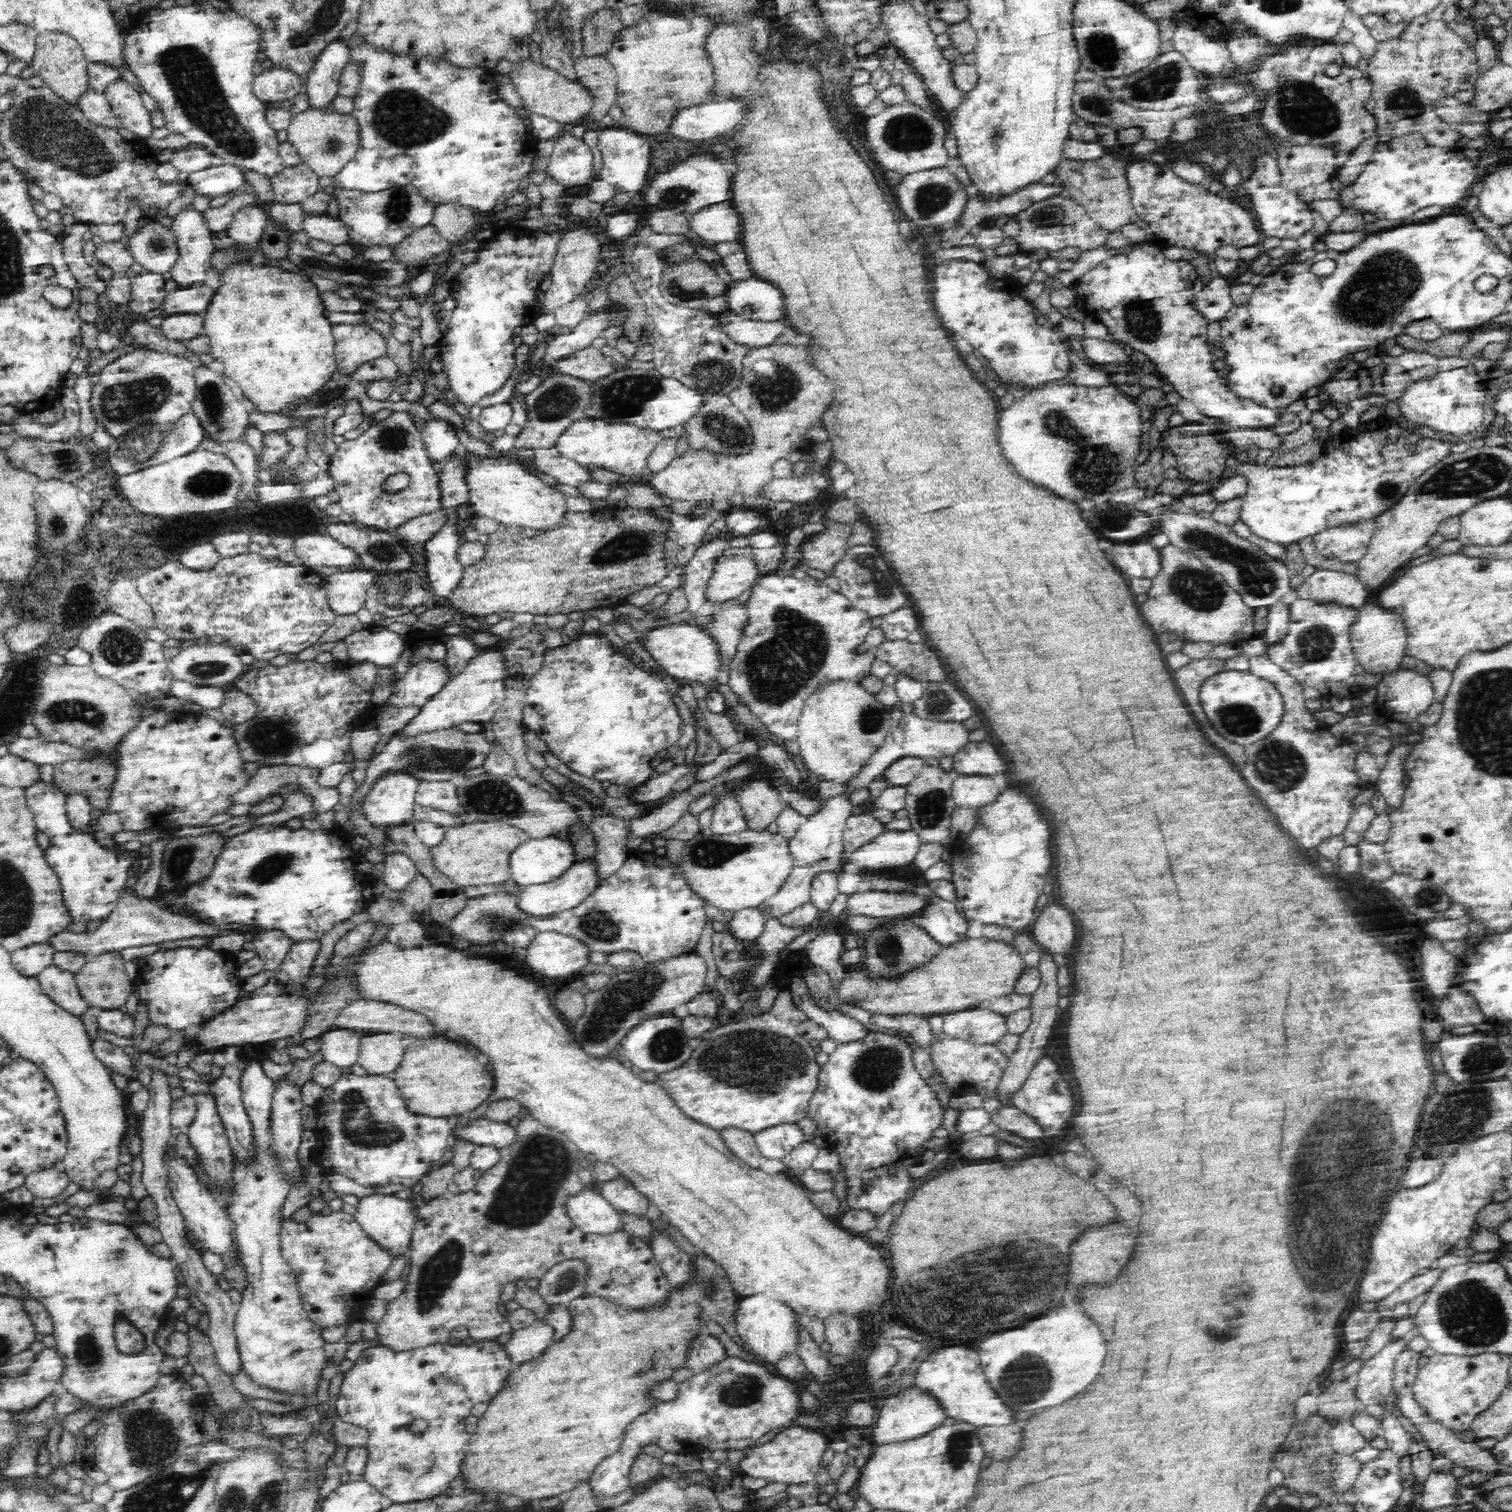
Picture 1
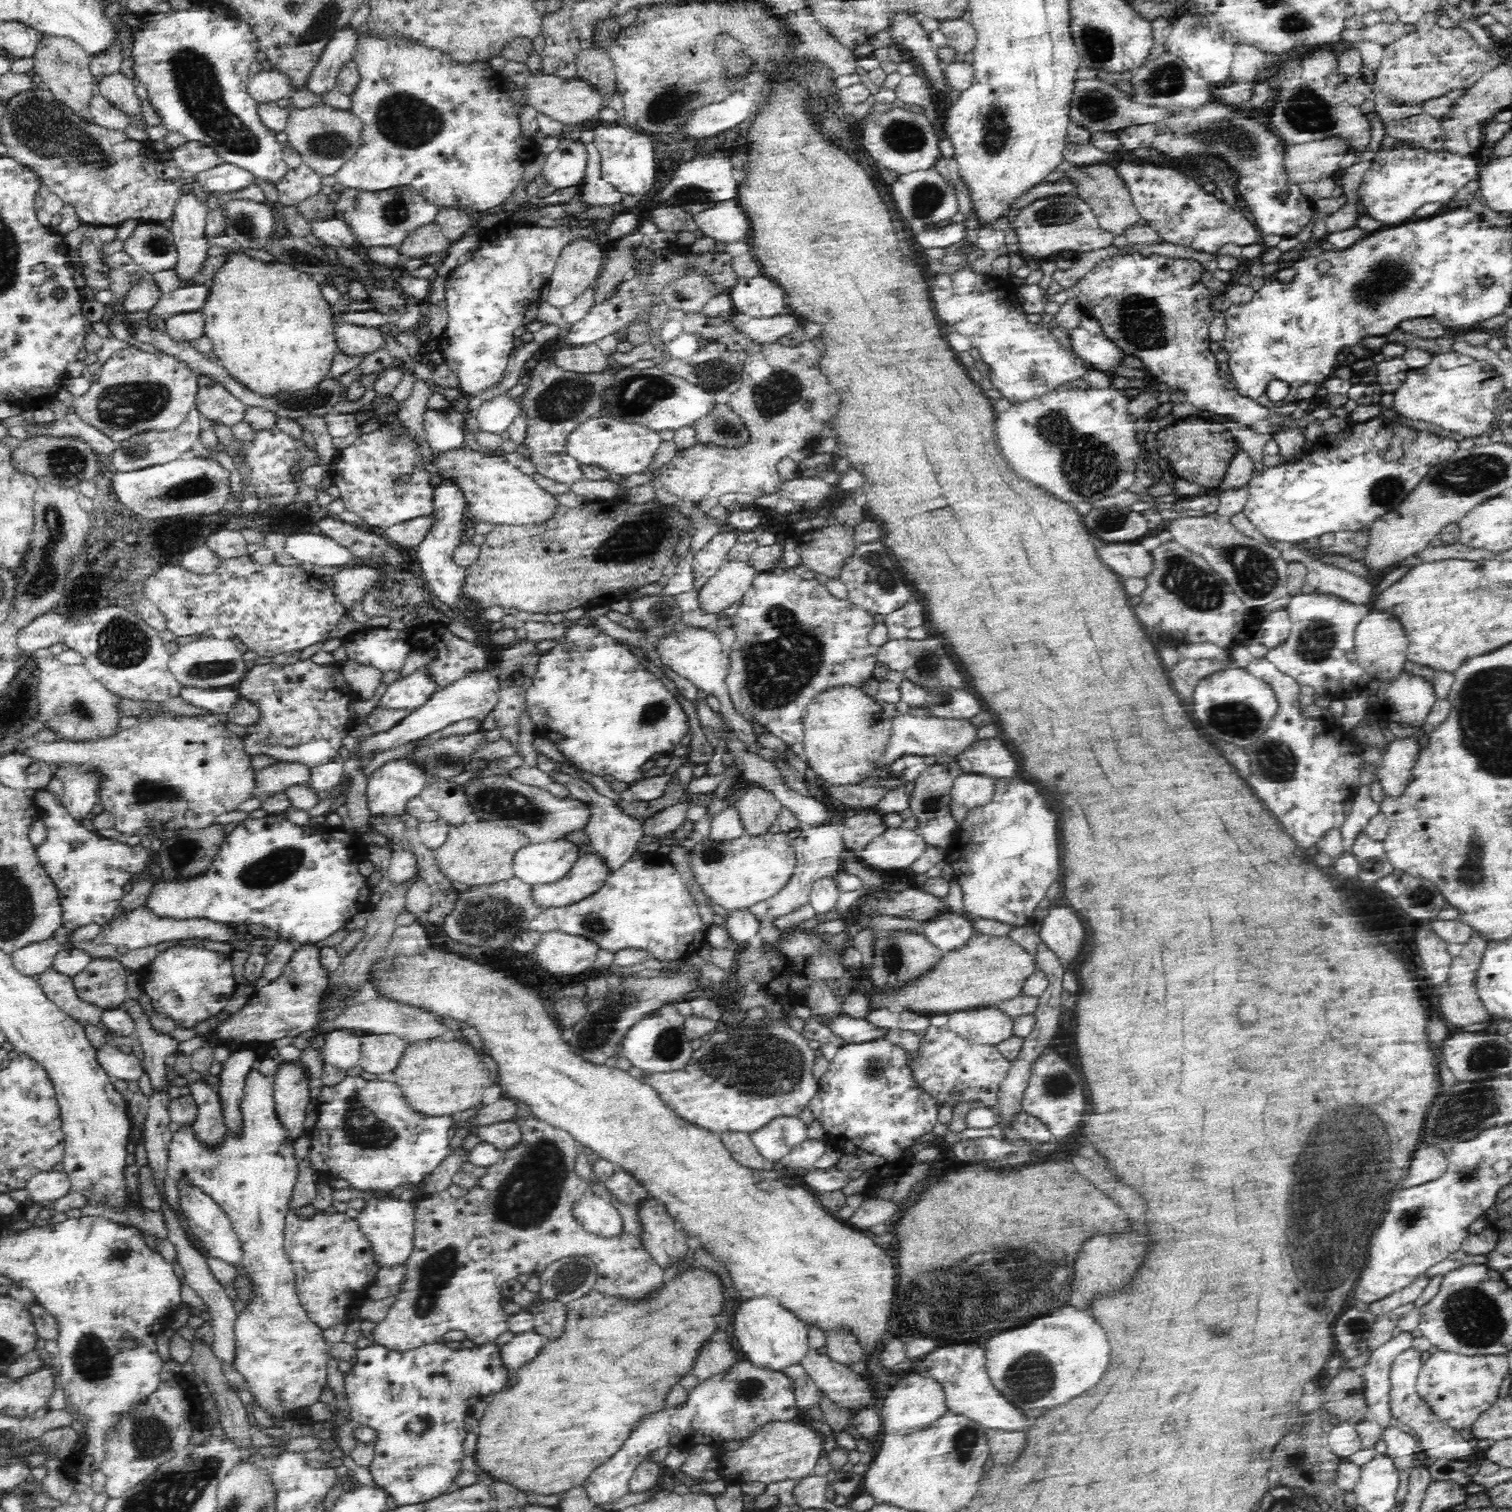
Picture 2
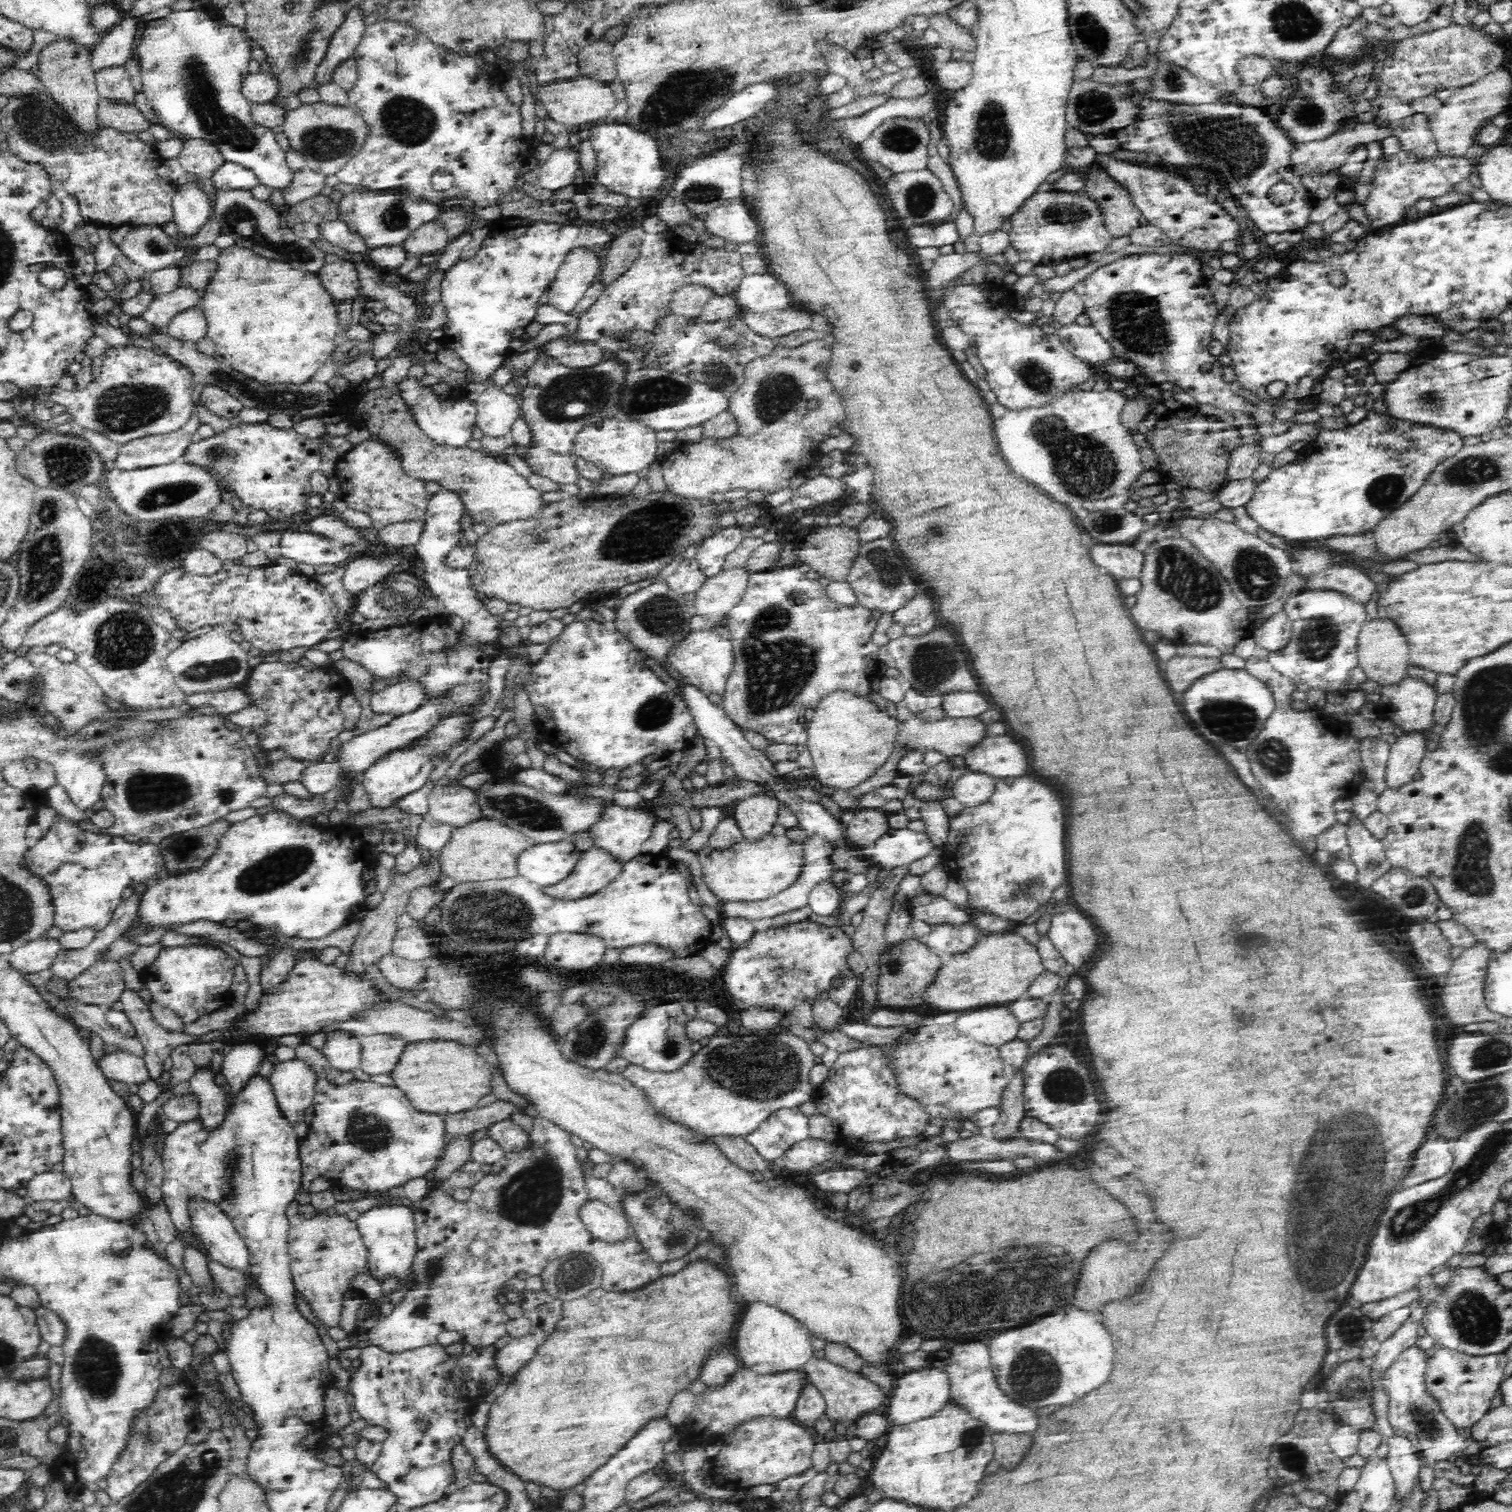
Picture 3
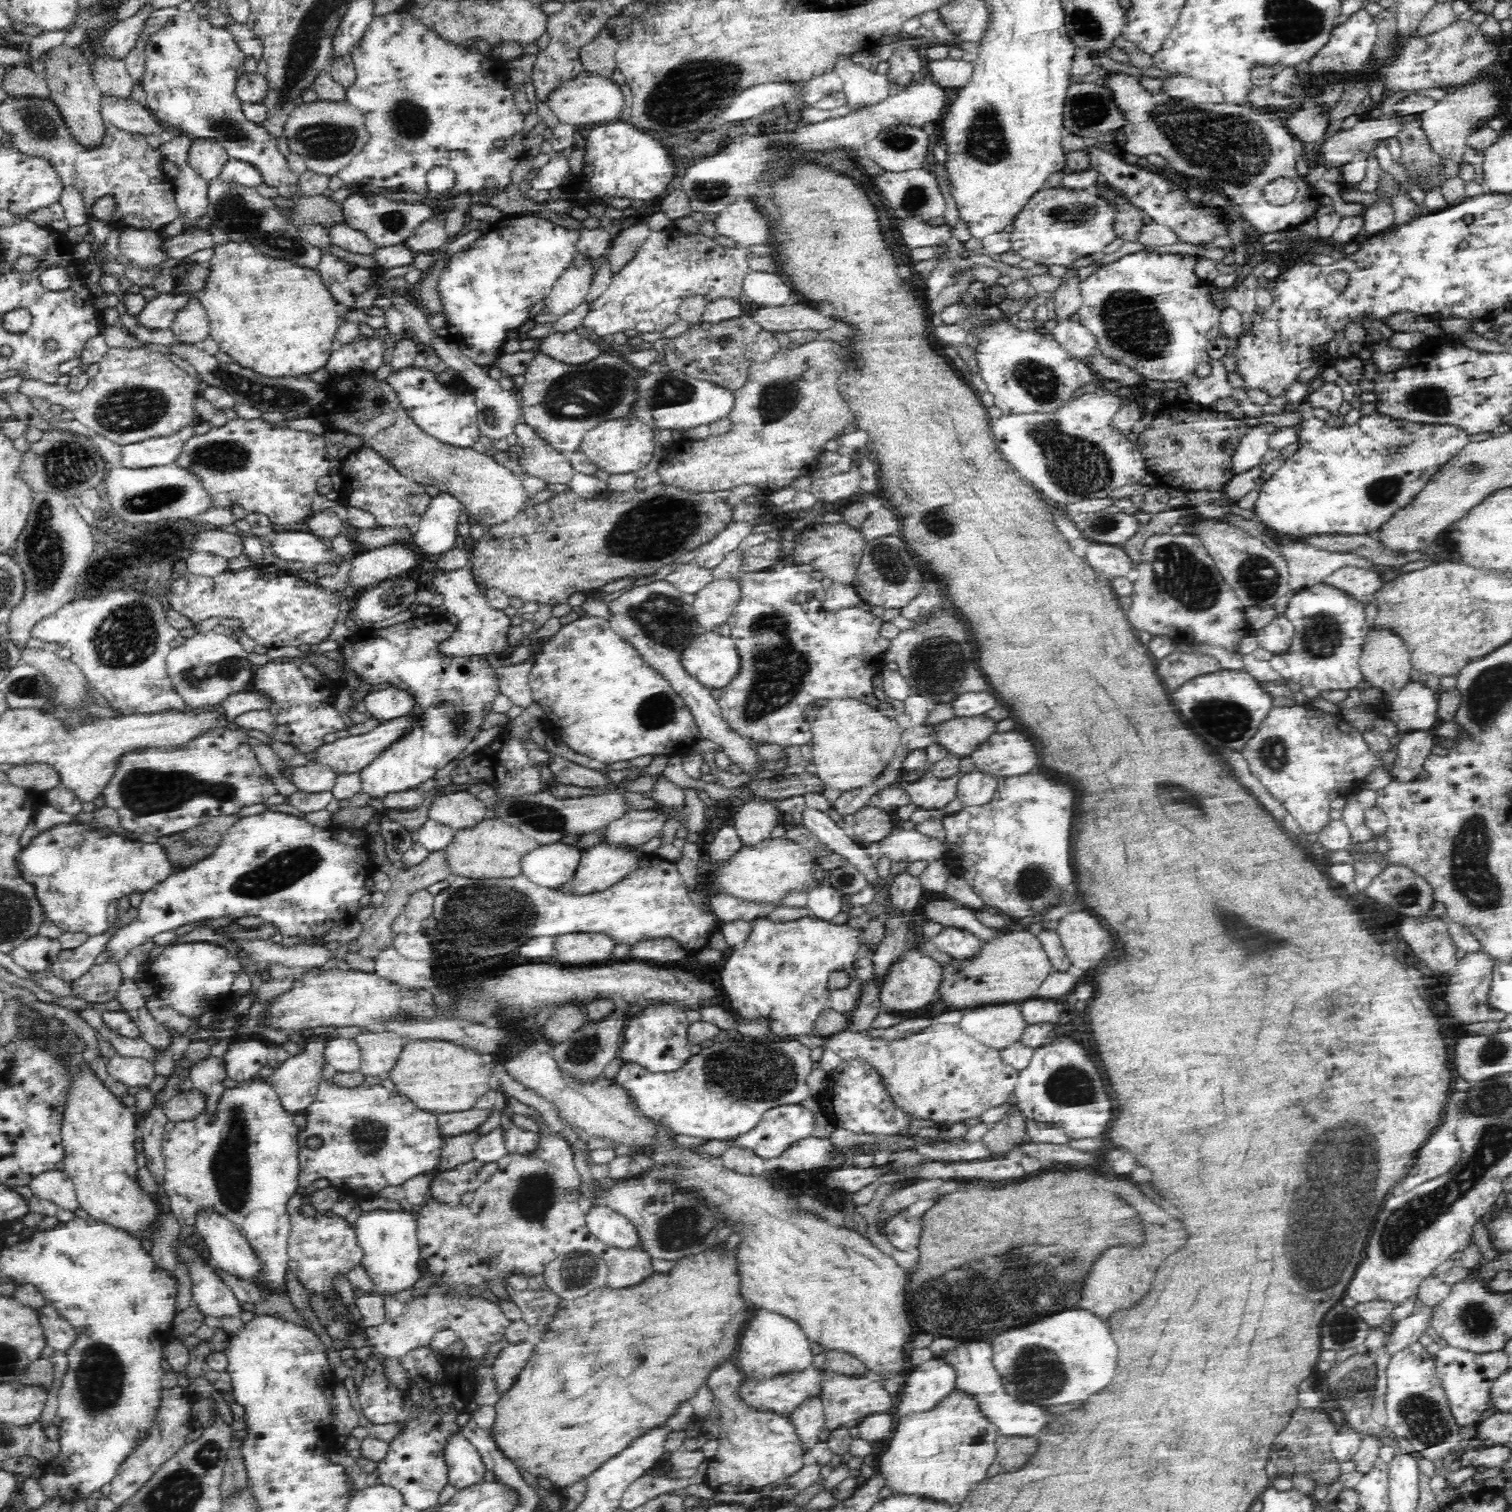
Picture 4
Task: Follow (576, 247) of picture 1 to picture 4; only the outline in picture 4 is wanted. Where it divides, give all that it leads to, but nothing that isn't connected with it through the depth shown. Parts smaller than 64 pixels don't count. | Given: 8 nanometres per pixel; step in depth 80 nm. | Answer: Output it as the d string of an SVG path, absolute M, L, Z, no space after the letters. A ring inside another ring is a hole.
M574 254L572 262L554 282L542 309L564 316L580 306L591 288L598 264L586 254Z

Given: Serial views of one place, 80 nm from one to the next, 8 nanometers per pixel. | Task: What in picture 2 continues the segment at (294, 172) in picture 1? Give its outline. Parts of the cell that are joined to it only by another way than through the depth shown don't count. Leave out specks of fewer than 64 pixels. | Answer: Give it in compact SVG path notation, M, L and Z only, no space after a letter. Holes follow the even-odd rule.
M304 163L288 169L284 176L275 182L279 194L277 205L285 205L287 208L296 207L306 198L320 193L321 179L322 176Z

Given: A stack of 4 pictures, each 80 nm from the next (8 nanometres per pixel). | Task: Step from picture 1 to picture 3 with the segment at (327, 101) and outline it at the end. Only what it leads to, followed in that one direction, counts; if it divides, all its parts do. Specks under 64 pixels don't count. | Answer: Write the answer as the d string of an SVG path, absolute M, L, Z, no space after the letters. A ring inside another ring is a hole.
M360 5L344 20L340 28L333 32L324 58L316 67L312 87L332 84L334 71L344 60L354 54L354 49L363 37L367 20L362 18Z

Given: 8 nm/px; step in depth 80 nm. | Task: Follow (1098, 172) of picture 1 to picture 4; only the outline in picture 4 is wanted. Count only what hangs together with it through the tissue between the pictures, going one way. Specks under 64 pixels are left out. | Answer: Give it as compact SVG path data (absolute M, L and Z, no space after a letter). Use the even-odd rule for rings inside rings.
M1096 181L1094 187L1096 194L1103 198L1106 203L1110 203L1112 209L1116 210L1114 224L1112 224L1114 235L1127 242L1135 241L1138 232L1140 232L1140 227L1145 225L1145 217L1142 210L1134 207L1128 201L1128 197L1124 197L1118 190L1114 190L1114 187L1108 182Z

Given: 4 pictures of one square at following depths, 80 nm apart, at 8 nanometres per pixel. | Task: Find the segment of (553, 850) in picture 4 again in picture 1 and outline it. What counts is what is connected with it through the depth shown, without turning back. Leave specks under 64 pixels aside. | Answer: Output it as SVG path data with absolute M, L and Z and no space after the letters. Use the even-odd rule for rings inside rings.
M555 836L528 838L509 856L509 871L521 887L548 884L574 863L575 852L569 840Z

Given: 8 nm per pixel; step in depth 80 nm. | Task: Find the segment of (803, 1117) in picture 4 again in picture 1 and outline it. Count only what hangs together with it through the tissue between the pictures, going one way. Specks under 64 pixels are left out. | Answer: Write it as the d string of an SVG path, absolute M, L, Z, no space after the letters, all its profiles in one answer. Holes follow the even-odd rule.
M780 1124L753 1135L761 1155L774 1160L783 1159L793 1148L806 1141L797 1124Z

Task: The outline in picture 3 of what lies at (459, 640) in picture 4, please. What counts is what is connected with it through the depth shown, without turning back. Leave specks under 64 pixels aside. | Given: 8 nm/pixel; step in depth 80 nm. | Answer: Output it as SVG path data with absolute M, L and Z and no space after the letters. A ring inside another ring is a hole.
M441 486L428 505L424 518L424 530L420 540L414 545L414 554L422 562L422 570L424 570L422 577L425 585L430 589L430 595L442 600L449 614L462 618L463 628L458 633L462 644L478 648L480 644L498 643L502 631L500 627L502 616L494 616L488 612L485 602L480 600L471 589L467 569L454 568L446 563L450 550L463 543L460 520L464 516L464 510L465 506L461 497L456 492Z

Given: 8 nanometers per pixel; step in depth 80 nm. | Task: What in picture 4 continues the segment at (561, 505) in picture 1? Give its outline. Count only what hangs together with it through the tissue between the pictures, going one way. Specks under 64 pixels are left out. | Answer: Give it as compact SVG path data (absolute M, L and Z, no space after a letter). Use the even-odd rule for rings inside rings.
M374 372L340 378L336 386L331 387L328 382L325 386L329 399L314 417L329 428L358 434L362 445L372 446L408 479L452 494L460 500L471 521L484 529L509 521L532 506L533 495L524 487L522 477L498 464L490 454L472 447L455 447L427 435L408 415L396 391L386 380L377 380Z

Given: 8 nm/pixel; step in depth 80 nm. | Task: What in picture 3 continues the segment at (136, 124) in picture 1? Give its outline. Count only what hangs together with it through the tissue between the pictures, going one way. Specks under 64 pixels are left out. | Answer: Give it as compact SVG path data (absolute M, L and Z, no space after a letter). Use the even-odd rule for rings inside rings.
M124 66L96 72L95 81L102 98L117 101L124 106L135 106L137 92Z

